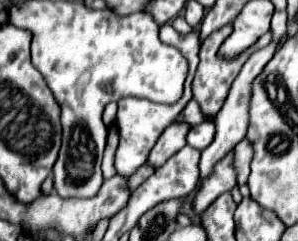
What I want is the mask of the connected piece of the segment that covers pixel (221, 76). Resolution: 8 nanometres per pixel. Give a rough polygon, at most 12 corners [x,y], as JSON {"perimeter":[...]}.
{"perimeter":[[232,24],[201,44],[193,98],[215,116],[251,52],[225,60],[219,54]]}

